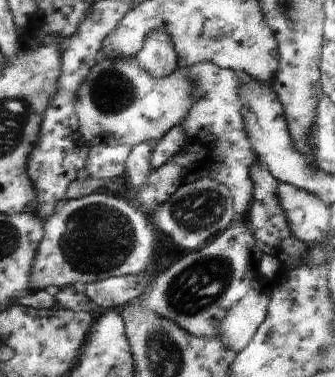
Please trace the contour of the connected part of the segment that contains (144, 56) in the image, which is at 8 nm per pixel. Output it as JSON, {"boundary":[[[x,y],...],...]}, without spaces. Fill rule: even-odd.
{"boundary":[[[163,30],[153,31],[153,34],[145,40],[145,46],[136,54],[139,68],[145,70],[155,80],[167,78],[179,68],[179,57],[169,34]]]}

